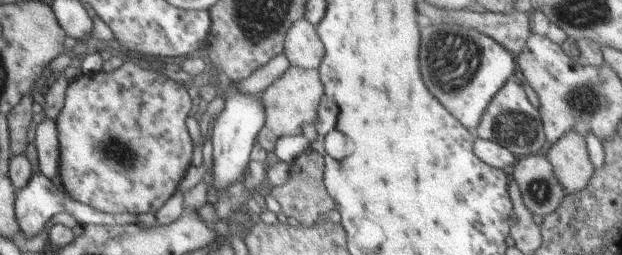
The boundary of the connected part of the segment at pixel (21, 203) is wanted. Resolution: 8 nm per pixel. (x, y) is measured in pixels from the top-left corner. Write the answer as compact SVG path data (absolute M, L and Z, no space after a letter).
M41 170L39 171L39 173L33 173L29 182L22 189L17 191L16 210L18 221L22 226L21 236L23 236L23 238L30 239L39 236L39 234L47 228L49 220L51 220L53 216L61 214L61 212L73 214L83 228L91 223L98 225L128 225L129 223L135 223L136 214L104 214L103 211L97 210L96 208L89 206L89 204L73 200L69 196L63 196L63 194L55 188L55 184L53 184Z

